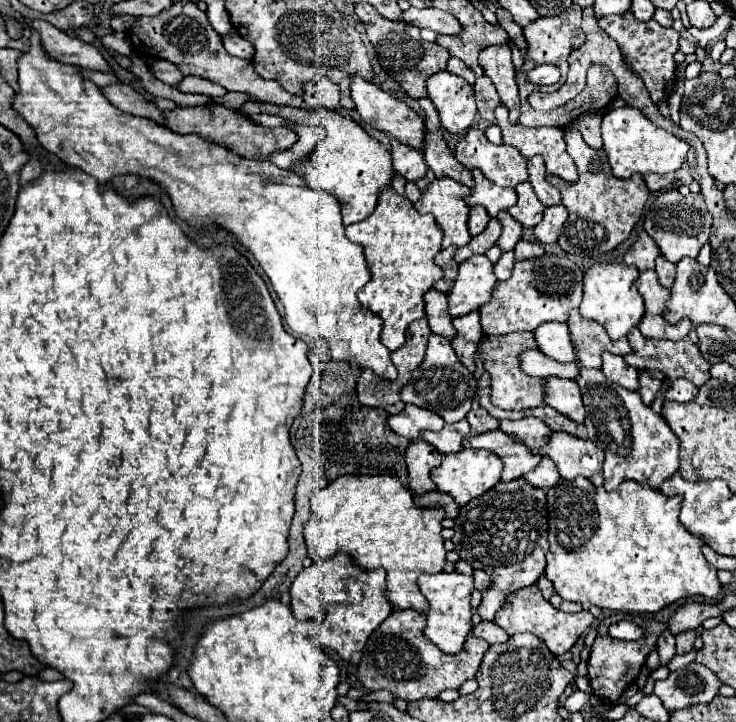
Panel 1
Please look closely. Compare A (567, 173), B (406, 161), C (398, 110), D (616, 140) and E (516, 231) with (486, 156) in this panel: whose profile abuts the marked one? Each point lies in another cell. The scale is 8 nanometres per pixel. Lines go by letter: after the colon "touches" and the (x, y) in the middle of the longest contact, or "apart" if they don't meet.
A: touches (516, 149)
B: apart
C: apart
D: apart
E: apart

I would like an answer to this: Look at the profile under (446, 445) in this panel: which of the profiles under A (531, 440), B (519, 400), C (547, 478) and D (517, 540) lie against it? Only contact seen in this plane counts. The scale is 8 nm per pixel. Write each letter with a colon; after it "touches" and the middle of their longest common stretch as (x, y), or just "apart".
A: apart
B: apart
C: apart
D: apart

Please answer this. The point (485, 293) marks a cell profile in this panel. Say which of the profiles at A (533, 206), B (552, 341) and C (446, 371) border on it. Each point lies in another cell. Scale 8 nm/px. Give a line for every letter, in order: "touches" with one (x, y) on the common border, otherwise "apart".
A: apart
B: apart
C: apart

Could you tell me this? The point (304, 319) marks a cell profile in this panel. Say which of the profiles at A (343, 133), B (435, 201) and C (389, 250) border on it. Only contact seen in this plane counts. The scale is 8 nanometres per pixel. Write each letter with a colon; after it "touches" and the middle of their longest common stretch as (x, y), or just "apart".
A: touches (333, 196)
B: apart
C: touches (365, 285)

